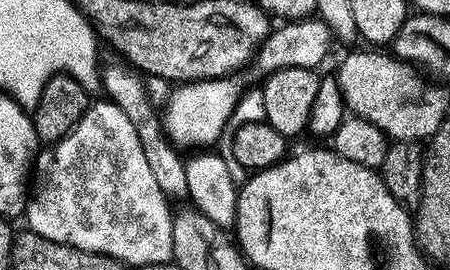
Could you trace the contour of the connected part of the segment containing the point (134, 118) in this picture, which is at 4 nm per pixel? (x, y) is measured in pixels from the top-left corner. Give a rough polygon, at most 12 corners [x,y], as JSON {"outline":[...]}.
{"outline":[[105,68],[102,87],[136,125],[144,157],[171,201],[189,200],[179,148],[166,138],[147,80]]}

